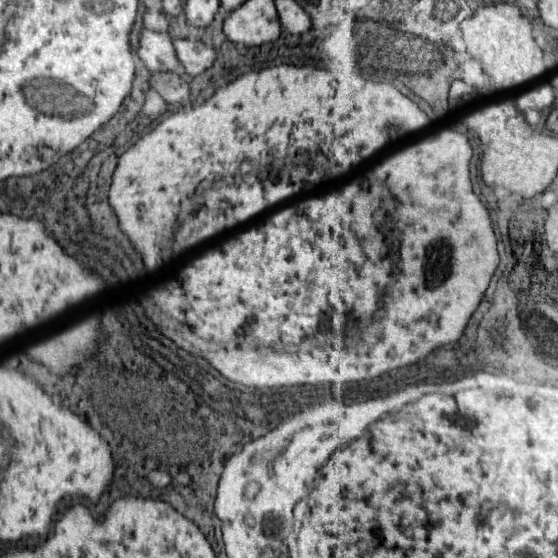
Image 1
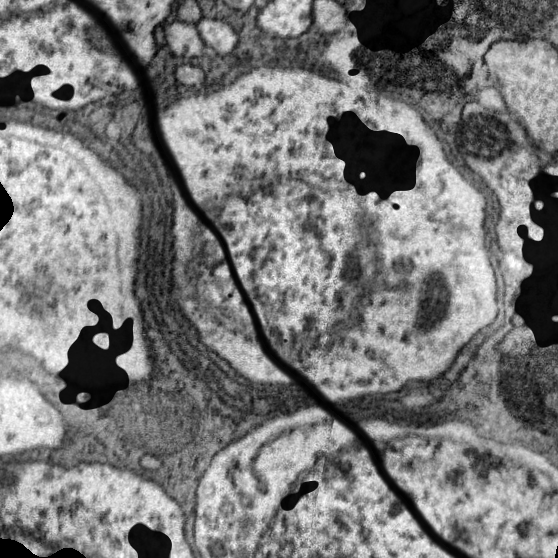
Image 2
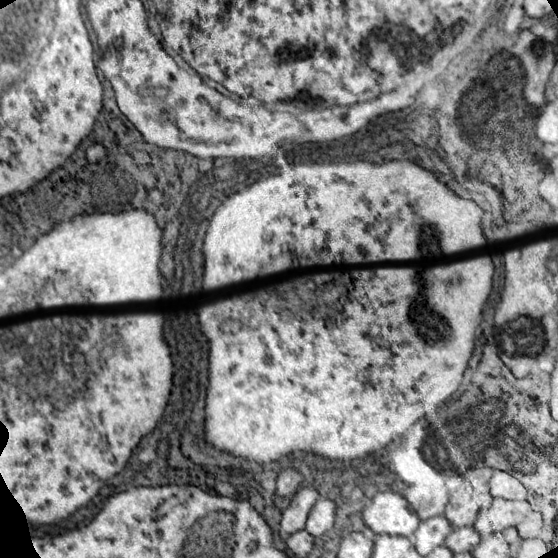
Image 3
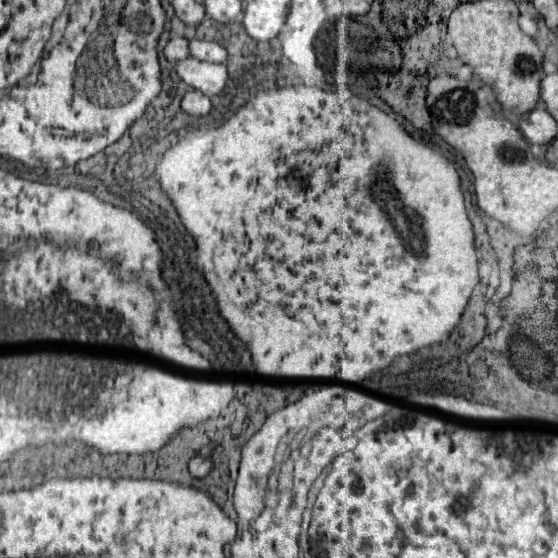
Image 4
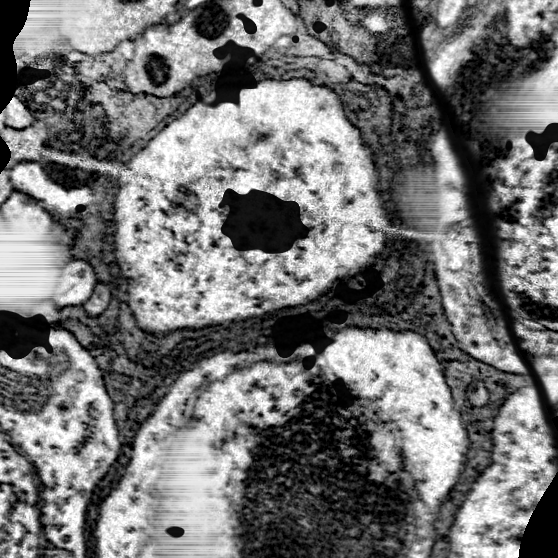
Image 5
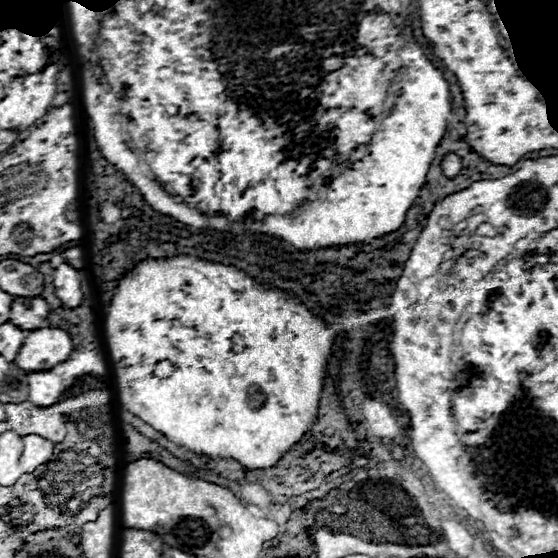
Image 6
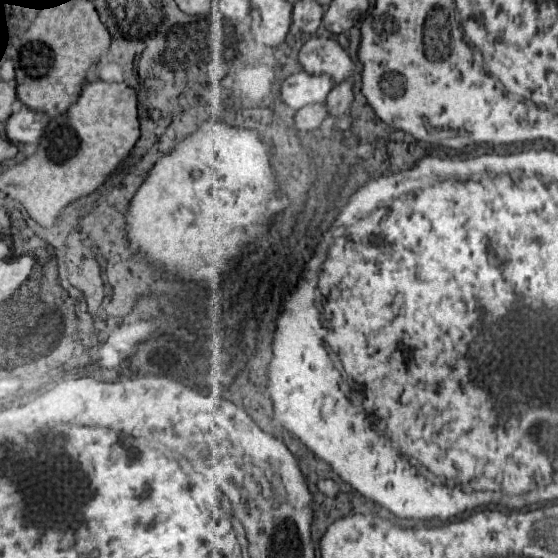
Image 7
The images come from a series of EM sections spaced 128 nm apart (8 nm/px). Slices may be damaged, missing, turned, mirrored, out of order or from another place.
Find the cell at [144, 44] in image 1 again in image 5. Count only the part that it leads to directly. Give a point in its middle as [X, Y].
[75, 285]

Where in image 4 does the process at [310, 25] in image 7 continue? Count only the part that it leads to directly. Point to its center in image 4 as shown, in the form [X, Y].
[221, 5]

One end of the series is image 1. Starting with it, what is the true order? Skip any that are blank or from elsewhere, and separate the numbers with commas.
1, 2, 3, 4, 5, 6, 7

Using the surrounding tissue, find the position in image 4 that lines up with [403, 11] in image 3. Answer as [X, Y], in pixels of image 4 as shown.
[527, 439]

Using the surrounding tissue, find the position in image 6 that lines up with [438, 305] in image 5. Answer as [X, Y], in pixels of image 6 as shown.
[404, 244]

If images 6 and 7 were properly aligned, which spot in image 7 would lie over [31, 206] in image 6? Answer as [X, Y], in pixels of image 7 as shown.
[417, 41]

